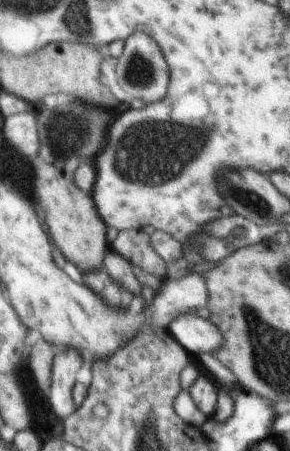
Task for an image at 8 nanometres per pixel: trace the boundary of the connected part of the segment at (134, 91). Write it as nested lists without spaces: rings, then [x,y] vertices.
[[[135,31],[125,39],[124,50],[117,60],[117,91],[127,102],[133,99],[144,101],[145,105],[164,99],[167,94],[171,71],[158,44],[142,31]]]

